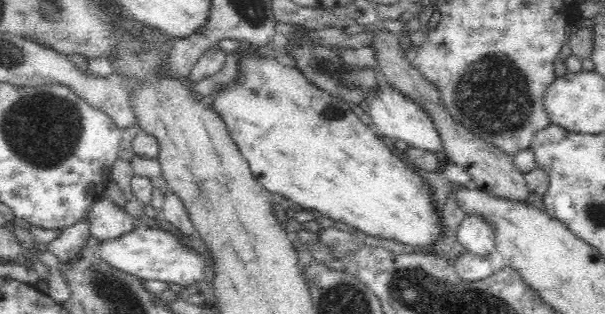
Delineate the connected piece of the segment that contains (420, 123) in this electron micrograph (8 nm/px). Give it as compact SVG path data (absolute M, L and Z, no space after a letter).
M383 84L376 94L370 94L370 98L366 98L364 110L372 118L375 130L379 135L400 139L410 147L434 152L443 164L448 161L439 132L436 130L432 119L426 111L422 110L420 105L406 99L404 94Z

